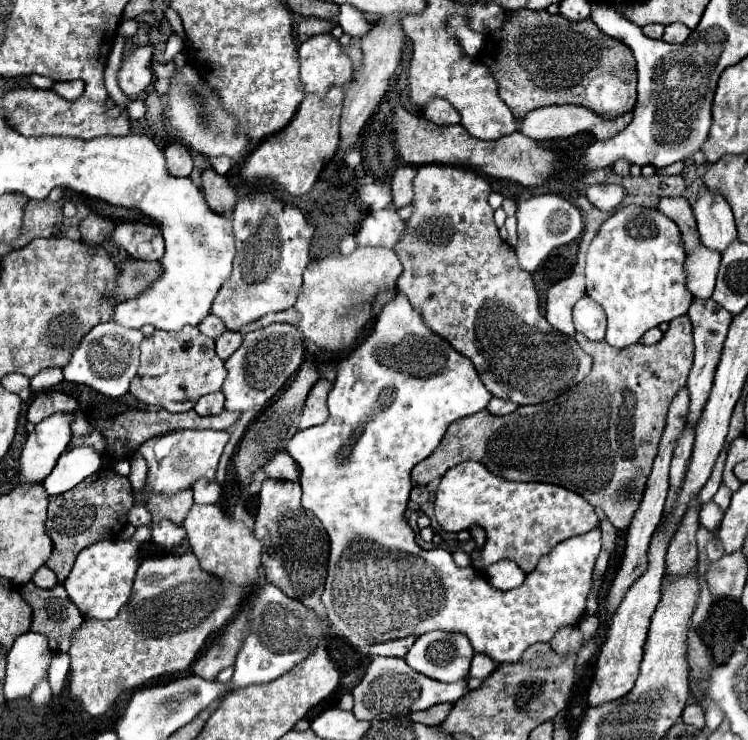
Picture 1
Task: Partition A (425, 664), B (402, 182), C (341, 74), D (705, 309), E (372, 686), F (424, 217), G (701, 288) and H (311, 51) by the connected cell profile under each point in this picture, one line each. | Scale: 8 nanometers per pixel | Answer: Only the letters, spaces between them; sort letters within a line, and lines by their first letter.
A
B
C H
D
E
F
G

